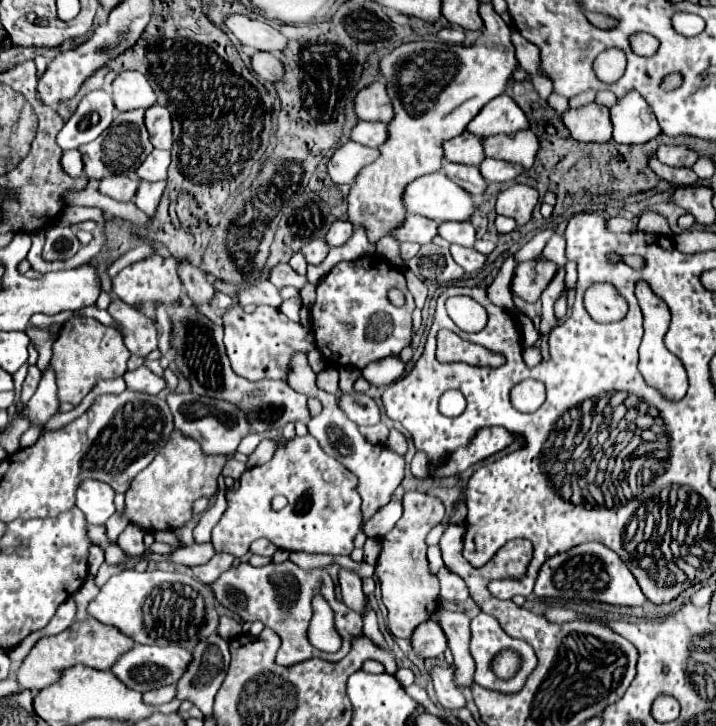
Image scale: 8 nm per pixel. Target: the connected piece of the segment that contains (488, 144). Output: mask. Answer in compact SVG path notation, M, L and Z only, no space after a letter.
M520 130L518 134L496 134L492 138L484 138L482 144L486 156L520 164L526 172L532 168L538 150L538 138L532 130Z

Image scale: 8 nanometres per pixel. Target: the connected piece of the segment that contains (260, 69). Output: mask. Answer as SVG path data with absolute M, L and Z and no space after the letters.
M261 51L257 52L251 58L251 65L253 70L262 79L280 80L282 74L284 74L284 66L282 66L282 62L273 55L266 55Z

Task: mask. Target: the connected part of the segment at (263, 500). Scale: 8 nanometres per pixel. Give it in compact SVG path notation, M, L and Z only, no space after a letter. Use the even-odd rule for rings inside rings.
M308 434L304 438L294 438L286 444L280 444L274 458L268 464L248 468L236 490L226 494L228 508L222 514L220 522L212 530L212 546L216 552L226 552L232 556L244 556L250 548L250 544L258 538L270 540L280 550L304 550L304 552L316 552L316 554L332 554L332 556L348 556L352 552L352 540L360 530L360 494L356 490L358 478L348 472L338 460L324 454L318 442ZM274 496L286 496L288 506L282 510L272 508Z

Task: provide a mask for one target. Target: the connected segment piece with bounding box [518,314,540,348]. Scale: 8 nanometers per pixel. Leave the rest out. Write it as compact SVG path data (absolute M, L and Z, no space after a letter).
M520 314L518 322L520 322L520 330L522 330L522 344L528 348L528 346L532 346L538 340L540 334L538 334L538 330L534 328L534 324L532 324L532 320L528 316Z

